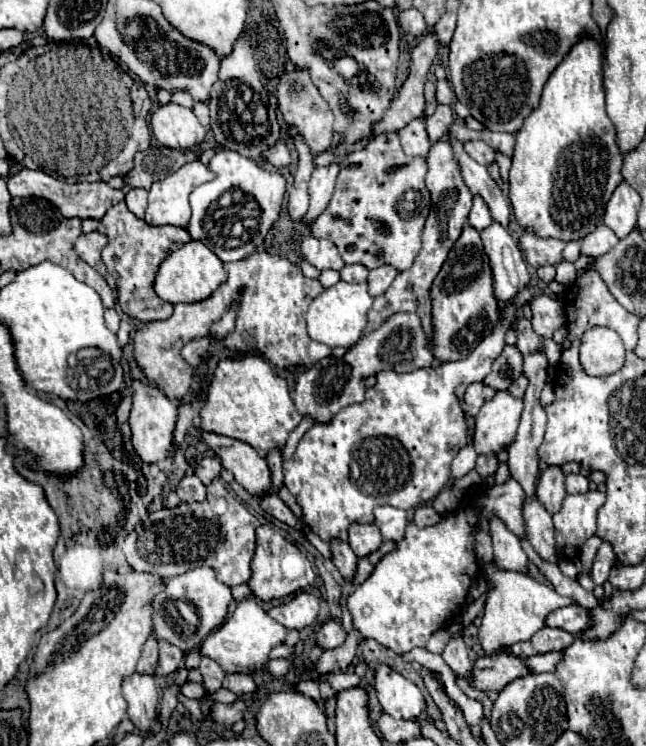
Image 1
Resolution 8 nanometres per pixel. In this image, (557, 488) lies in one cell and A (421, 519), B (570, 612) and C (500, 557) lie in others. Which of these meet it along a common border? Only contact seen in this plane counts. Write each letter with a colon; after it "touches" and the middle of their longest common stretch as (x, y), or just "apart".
A: apart
B: apart
C: apart

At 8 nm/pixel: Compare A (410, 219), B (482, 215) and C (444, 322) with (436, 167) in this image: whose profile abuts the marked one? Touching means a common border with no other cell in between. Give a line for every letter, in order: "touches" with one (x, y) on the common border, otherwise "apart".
A: touches (426, 217)
B: touches (470, 209)
C: touches (434, 279)

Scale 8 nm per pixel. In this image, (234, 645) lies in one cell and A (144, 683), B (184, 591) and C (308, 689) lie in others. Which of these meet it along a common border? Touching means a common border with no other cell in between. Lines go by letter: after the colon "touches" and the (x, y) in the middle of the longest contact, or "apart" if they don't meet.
A: apart
B: touches (211, 632)
C: apart

